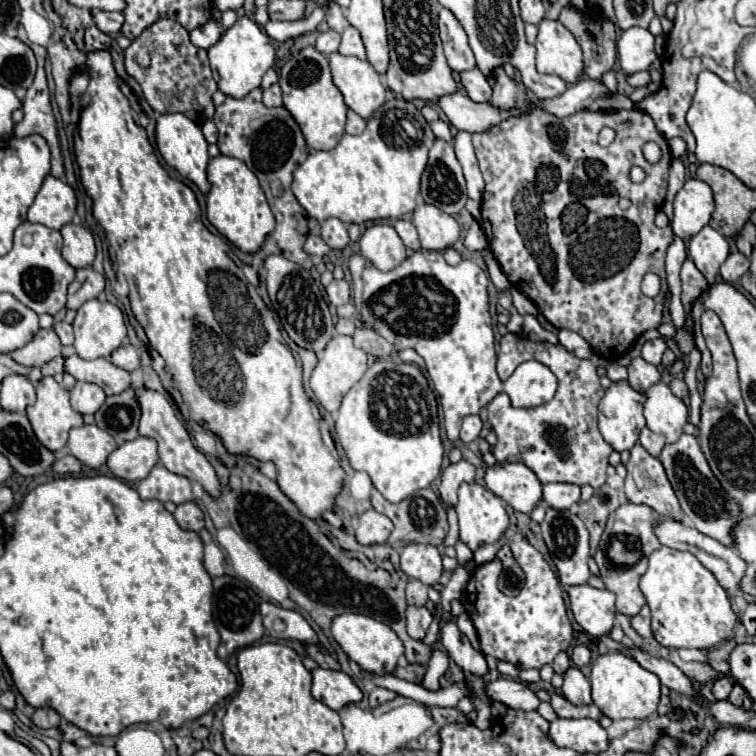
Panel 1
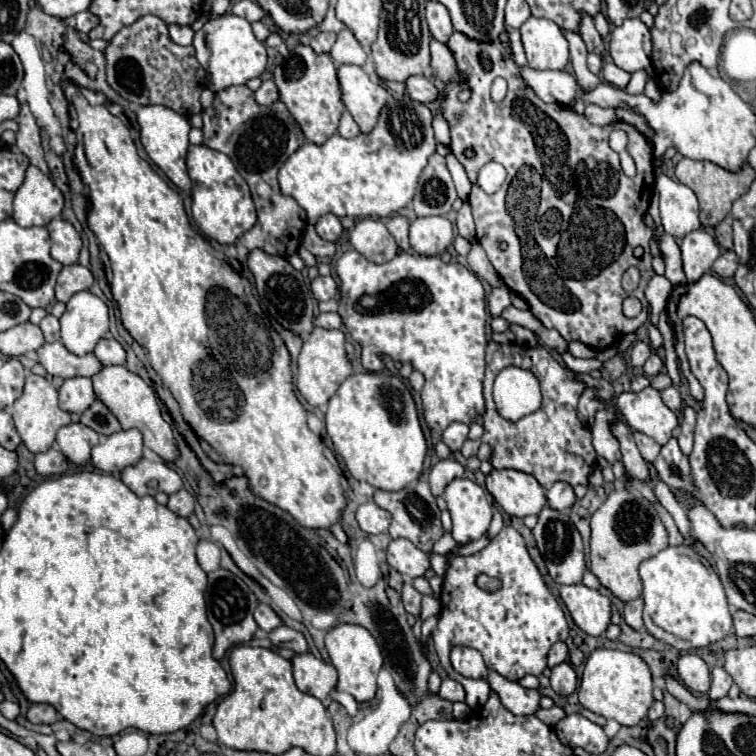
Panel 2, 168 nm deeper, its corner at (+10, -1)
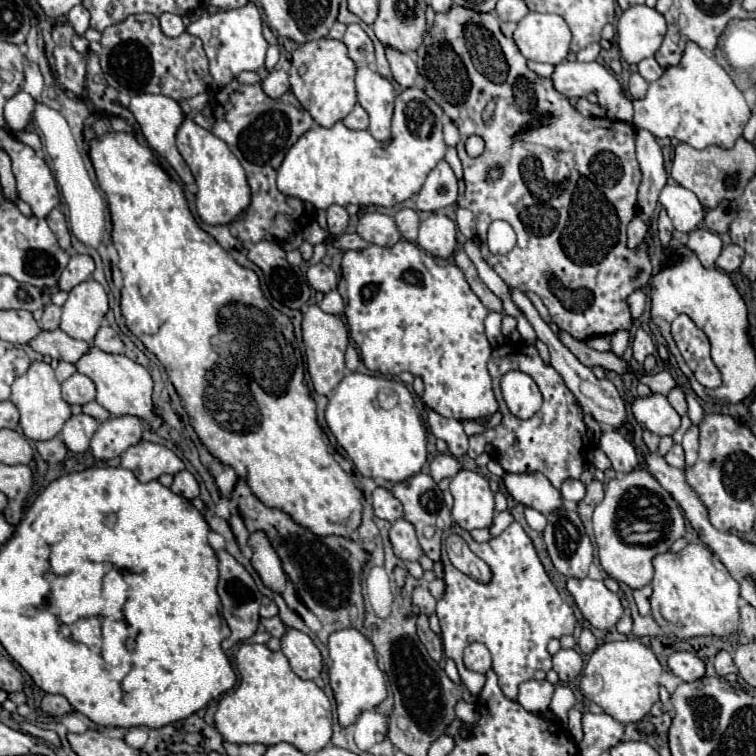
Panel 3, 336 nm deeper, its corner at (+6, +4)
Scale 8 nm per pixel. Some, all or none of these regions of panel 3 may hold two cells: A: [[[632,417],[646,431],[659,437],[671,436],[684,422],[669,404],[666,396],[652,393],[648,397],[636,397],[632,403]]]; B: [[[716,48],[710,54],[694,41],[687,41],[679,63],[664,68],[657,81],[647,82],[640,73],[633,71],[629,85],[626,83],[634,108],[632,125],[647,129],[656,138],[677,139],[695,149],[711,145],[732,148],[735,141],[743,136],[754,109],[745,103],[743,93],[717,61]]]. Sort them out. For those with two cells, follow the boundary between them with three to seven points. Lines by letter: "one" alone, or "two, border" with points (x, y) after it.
A: one
B: two, border (648, 82), (643, 97), (636, 99), (628, 94)

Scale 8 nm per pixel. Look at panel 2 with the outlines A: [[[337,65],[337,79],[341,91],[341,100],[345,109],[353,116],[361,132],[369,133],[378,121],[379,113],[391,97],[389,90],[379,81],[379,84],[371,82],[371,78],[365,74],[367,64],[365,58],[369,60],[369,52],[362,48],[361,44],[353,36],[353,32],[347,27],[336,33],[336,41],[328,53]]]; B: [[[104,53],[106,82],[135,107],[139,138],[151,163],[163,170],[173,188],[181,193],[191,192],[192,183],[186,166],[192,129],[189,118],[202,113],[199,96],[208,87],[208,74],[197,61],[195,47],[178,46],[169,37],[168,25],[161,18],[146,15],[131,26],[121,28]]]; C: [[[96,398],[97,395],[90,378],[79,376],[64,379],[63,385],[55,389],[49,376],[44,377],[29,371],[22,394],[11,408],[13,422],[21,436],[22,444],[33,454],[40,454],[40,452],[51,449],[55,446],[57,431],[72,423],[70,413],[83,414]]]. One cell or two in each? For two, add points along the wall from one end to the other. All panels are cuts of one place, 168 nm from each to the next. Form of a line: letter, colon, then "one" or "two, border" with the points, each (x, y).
A: two, border (337, 66), (340, 63), (348, 63), (364, 67)
B: two, border (135, 108), (150, 104), (165, 105), (188, 119)
C: two, border (58, 389), (57, 403), (69, 413)

